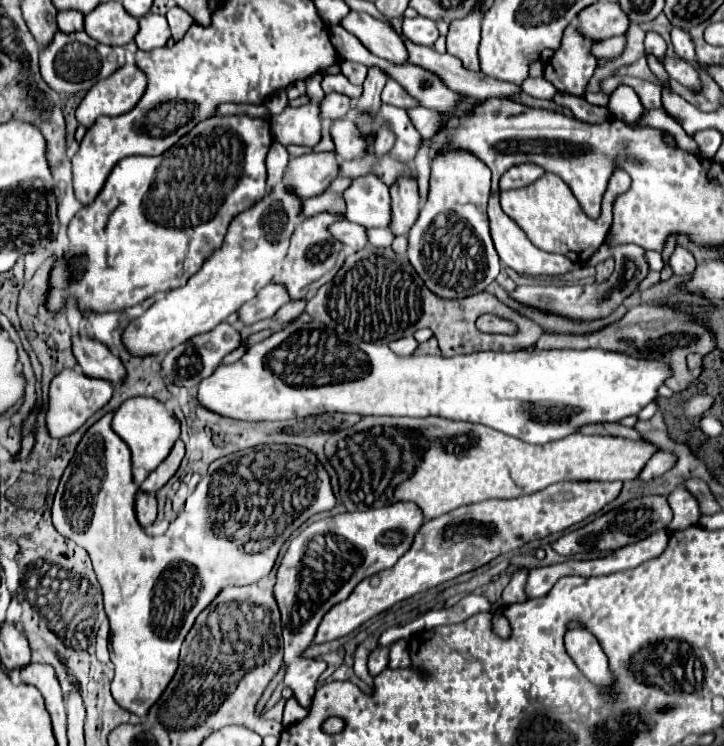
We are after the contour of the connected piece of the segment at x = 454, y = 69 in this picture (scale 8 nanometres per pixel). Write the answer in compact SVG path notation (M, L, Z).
M406 42L408 48L408 62L418 64L420 68L426 68L428 72L438 74L444 84L464 96L472 96L476 100L488 100L488 98L512 98L516 94L522 94L522 88L510 82L494 80L484 76L482 72L470 72L462 68L462 62L448 54L438 54L434 48L428 46L416 46L414 42Z

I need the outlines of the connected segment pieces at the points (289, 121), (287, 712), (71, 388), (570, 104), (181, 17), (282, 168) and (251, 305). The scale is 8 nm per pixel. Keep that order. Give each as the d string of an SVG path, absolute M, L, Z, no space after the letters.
M304 104L298 108L286 106L280 114L272 116L270 126L274 138L284 146L314 146L320 140L322 126L322 120L318 118L318 104Z
M290 698L290 700L286 702L286 708L284 708L282 726L284 726L284 728L290 728L290 726L294 726L294 724L300 724L308 714L310 714L310 708L302 708L294 698Z
M62 370L52 382L50 382L50 406L46 414L48 430L54 438L62 438L78 430L98 408L102 408L114 394L114 388L106 380L82 376L82 370Z
M556 92L556 96L552 100L556 104L560 104L560 106L570 108L578 120L584 120L588 124L600 124L600 122L608 120L608 116L610 116L608 108L604 108L604 106L592 106L592 104L588 104L580 96L576 98L576 96L568 96L564 92Z
M174 6L174 8L168 10L166 20L168 20L168 24L170 24L170 30L172 30L172 38L174 38L174 40L180 40L180 38L186 34L186 30L194 24L192 16L190 16L186 10L178 8L178 6Z
M276 140L274 144L270 144L270 152L266 154L266 168L268 168L268 190L274 188L282 178L284 178L284 172L286 172L286 166L288 166L288 152L284 146L280 146Z
M268 284L266 288L262 288L262 292L258 292L256 298L246 302L238 310L240 322L244 326L248 326L258 320L272 318L278 312L278 308L284 306L286 302L290 302L290 298L286 296L286 286L284 284Z

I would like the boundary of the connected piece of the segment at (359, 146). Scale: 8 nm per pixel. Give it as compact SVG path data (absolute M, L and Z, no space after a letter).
M350 118L334 120L330 126L330 136L342 160L362 160L368 154L366 140L362 140L362 134L358 132Z

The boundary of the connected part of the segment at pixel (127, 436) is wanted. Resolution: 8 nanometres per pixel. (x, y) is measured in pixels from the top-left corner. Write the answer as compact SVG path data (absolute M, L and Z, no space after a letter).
M136 396L128 398L116 412L112 420L112 430L128 444L132 452L132 464L134 466L144 466L148 472L158 468L158 464L168 456L170 448L180 436L180 422L172 412L166 410L164 402L156 398L146 398L146 396Z

